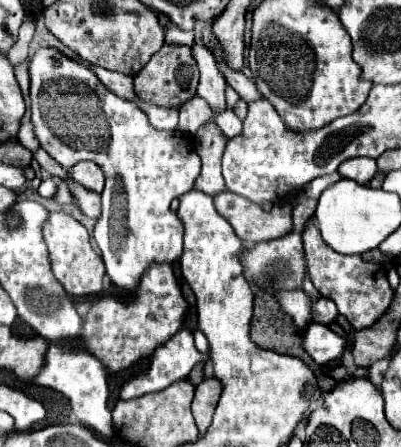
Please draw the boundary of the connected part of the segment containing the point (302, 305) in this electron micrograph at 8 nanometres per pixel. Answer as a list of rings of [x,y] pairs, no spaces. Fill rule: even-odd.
[[[282,291],[280,295],[276,295],[280,305],[282,305],[282,311],[286,311],[298,329],[306,329],[312,321],[312,315],[310,315],[310,299],[306,297],[304,291]]]

